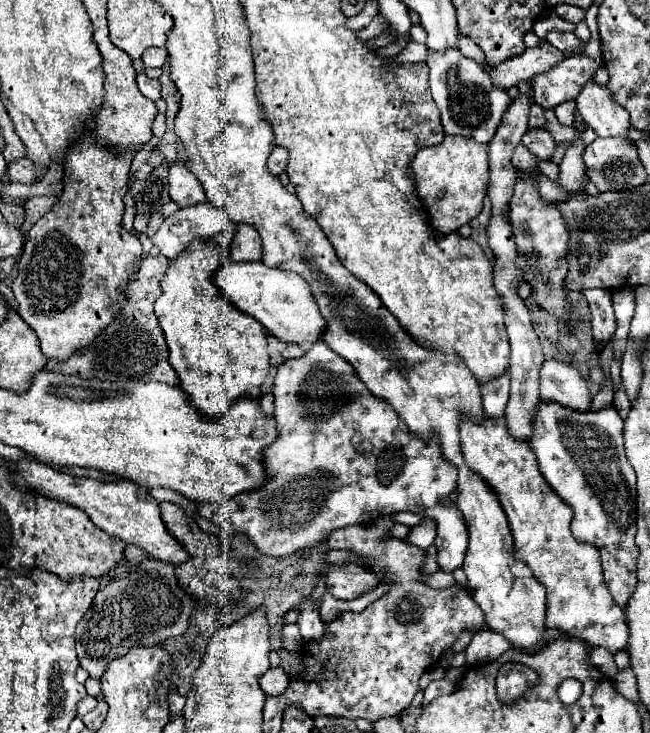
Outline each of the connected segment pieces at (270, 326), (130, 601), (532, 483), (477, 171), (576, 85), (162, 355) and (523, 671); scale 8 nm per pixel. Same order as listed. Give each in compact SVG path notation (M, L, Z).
M227 258L215 272L213 280L241 312L259 320L271 334L275 334L283 342L295 342L309 350L319 340L325 328L325 320L321 318L317 304L313 302L313 294L307 282L293 272L269 268L261 260L233 262L233 258Z
M143 560L139 566L135 566L131 570L131 574L127 578L105 584L97 592L97 596L95 596L91 608L87 610L87 614L83 616L83 620L77 624L75 642L77 642L77 656L81 662L81 668L85 668L91 678L101 678L103 670L105 670L105 662L125 654L133 644L147 644L147 642L161 644L165 638L185 634L185 630L189 626L191 610L193 610L193 600L177 584L173 566L167 562L161 562L161 560Z
M485 416L485 422L481 426L473 426L473 422L461 422L461 450L465 454L465 462L469 462L469 468L475 474L481 474L489 486L493 486L513 532L515 540L515 558L525 562L533 576L547 588L547 628L557 628L561 632L567 632L569 636L577 636L585 640L591 646L603 646L611 654L617 650L623 650L627 644L627 624L625 624L625 612L621 606L617 606L603 582L603 570L599 560L599 550L591 544L579 544L571 536L571 520L573 510L551 490L551 486L541 476L535 456L527 442L517 442L509 434L509 426L505 426L505 416L501 418L489 418Z
M445 136L441 144L421 148L411 168L417 182L417 194L423 200L425 210L429 212L431 224L441 234L455 232L459 226L479 216L489 182L487 146L481 146L479 142L473 142L473 138L465 136Z
M587 54L581 56L569 56L559 66L555 66L551 72L539 74L533 80L533 92L535 102L549 110L555 108L561 102L575 100L595 74L595 70L601 66L599 60L591 60Z
M163 254L153 258L147 256L141 262L139 278L129 282L127 286L127 304L123 306L117 320L107 326L99 336L97 344L83 348L81 352L73 354L63 366L61 372L69 376L81 376L81 378L97 378L97 380L155 380L165 382L169 386L179 384L179 376L169 366L169 350L163 338L163 330L157 322L157 316L153 314L153 304L161 296L161 278L165 276L165 270L169 268L169 258Z
M507 662L501 666L497 674L497 698L505 704L513 704L527 690L537 686L537 682L539 682L539 676L533 668L515 664L515 662Z

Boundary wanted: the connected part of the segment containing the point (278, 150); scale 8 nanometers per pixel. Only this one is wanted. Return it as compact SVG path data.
M273 146L269 158L267 158L267 168L271 174L279 176L285 168L287 168L287 162L289 162L289 150L285 150L283 146Z

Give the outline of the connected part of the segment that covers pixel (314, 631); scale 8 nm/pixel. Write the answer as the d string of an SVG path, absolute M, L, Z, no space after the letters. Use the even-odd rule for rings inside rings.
M307 600L299 606L301 610L301 616L297 620L297 626L301 630L301 636L303 636L303 642L309 644L309 642L319 642L325 634L325 624L323 620L319 618L319 610L317 606L311 606Z

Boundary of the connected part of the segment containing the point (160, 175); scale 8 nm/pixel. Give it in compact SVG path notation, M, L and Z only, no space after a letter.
M161 164L153 170L153 174L141 184L141 190L135 196L135 210L139 214L159 212L169 198L169 182L167 182L167 164Z

